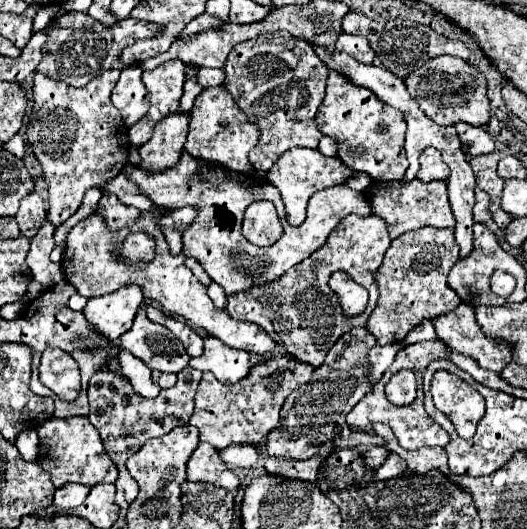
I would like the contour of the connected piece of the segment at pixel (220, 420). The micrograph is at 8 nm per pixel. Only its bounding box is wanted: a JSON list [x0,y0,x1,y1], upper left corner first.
[190,358,314,450]

